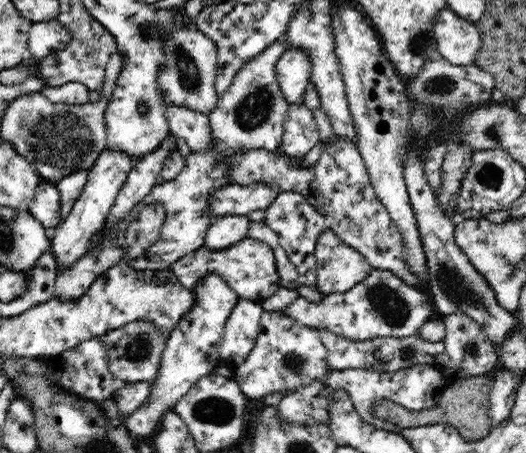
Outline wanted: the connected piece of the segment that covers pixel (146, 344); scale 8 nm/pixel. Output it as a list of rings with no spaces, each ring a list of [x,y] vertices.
[[[145,320],[129,322],[121,328],[110,330],[101,336],[101,341],[108,351],[109,370],[116,379],[125,383],[152,382],[157,376],[161,357],[166,346],[163,333],[157,325]]]

